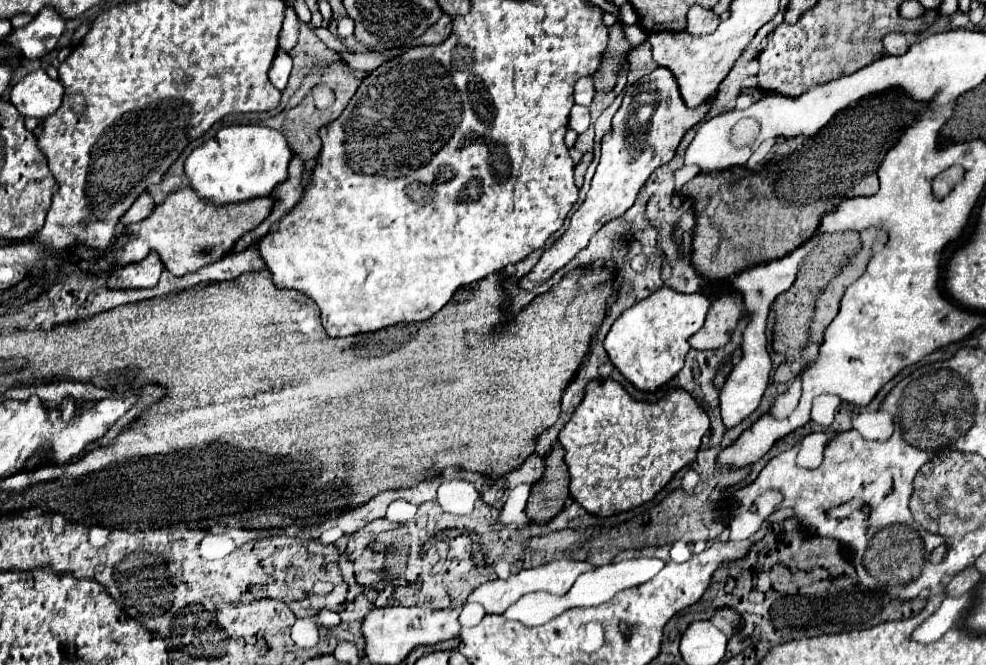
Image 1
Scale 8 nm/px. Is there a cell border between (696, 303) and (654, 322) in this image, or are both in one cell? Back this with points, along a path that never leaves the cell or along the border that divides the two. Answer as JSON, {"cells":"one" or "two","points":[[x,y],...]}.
{"cells":"one","points":[[672,306]]}

